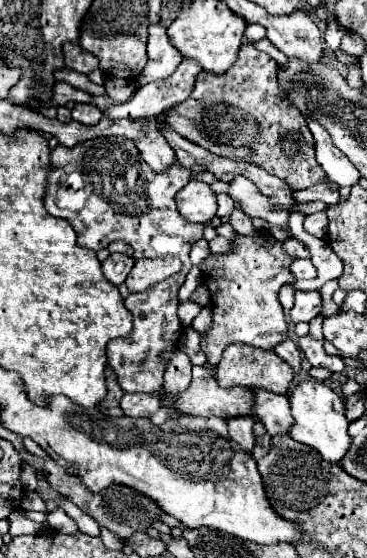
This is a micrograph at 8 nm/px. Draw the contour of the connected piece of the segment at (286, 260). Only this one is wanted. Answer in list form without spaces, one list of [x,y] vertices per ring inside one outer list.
[[[257,231],[255,237],[235,235],[227,253],[209,255],[205,259],[203,275],[211,295],[213,323],[201,337],[201,347],[209,365],[217,367],[223,349],[231,343],[245,343],[271,351],[277,343],[287,339],[287,321],[277,295],[281,285],[295,281],[291,273],[293,261],[295,259],[283,251],[283,245],[263,231]]]

